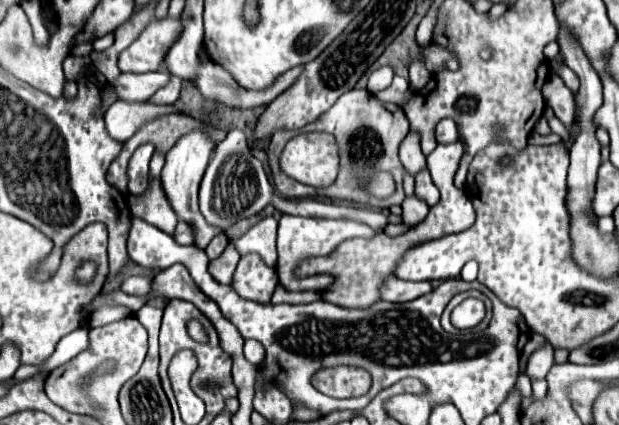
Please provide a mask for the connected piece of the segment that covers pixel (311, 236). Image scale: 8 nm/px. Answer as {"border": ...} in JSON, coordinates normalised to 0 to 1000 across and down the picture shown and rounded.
{"border":[[[457,504],[451,518],[451,546],[447,546],[447,593],[451,593],[451,612],[447,612],[447,645],[451,645],[451,664],[464,678],[464,682],[525,682],[538,654],[535,649],[493,649],[483,654],[477,645],[477,631],[499,607],[512,607],[519,598],[532,598],[541,579],[548,579],[554,565],[561,560],[574,560],[574,555],[586,555],[586,560],[599,560],[606,551],[603,536],[596,536],[586,522],[570,522],[570,518],[525,518],[525,513],[486,513],[486,508],[467,508]]]}

